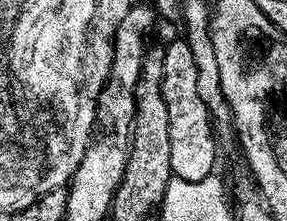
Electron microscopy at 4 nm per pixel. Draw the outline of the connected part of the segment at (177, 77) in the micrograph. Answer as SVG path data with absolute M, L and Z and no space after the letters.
M183 37L176 38L164 46L162 58L162 100L166 100L166 112L170 116L170 168L175 177L182 180L206 180L217 169L216 166L216 134L211 114L198 93L198 67L194 64L194 52L190 52L190 44Z

